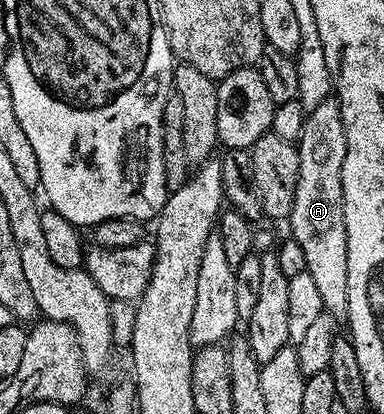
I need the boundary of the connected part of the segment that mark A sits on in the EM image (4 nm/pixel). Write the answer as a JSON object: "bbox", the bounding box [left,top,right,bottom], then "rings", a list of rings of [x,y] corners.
{"bbox":[290,97,350,320],"rings":[[[326,97],[322,100],[322,104],[318,104],[318,108],[307,111],[298,149],[300,152],[298,188],[294,194],[290,238],[298,244],[298,248],[302,248],[302,256],[306,256],[306,271],[314,278],[325,311],[340,320],[347,315],[350,304],[350,272],[346,260],[346,216],[342,192],[342,160],[346,160],[346,128],[342,124],[342,108],[335,97]]]}

